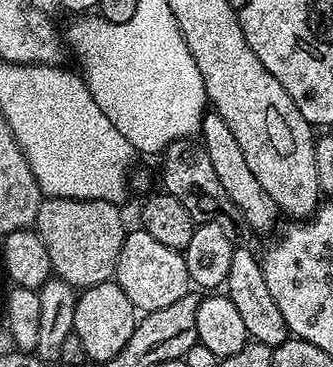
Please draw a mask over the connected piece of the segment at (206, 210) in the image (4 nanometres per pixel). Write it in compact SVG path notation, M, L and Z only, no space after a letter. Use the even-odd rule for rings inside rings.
M193 138L177 139L175 143L166 146L166 150L161 152L162 159L162 183L165 194L176 197L188 213L192 213L195 224L211 223L220 225L221 232L228 237L228 241L233 245L242 245L247 242L246 235L251 234L248 221L244 213L228 197L228 193L220 185L216 178L216 169L212 169L212 161L208 161L208 153Z

